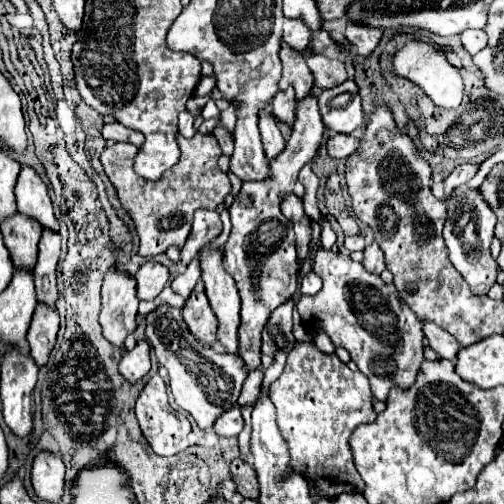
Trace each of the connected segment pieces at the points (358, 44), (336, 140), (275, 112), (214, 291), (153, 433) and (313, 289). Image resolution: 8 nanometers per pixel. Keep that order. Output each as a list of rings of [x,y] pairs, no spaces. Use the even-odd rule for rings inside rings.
[[[348,24],[346,26],[346,38],[350,40],[350,44],[354,44],[356,52],[362,58],[370,58],[374,48],[380,44],[382,30],[378,30],[378,28],[358,28],[356,24]]]
[[[332,134],[326,142],[328,156],[334,160],[348,158],[352,152],[356,152],[356,148],[358,148],[358,140],[350,134]]]
[[[290,88],[286,92],[278,92],[278,96],[274,96],[272,100],[272,116],[276,118],[276,122],[294,124],[294,112],[296,112],[296,100],[294,100],[294,92],[290,92]]]
[[[200,250],[200,268],[202,282],[206,286],[206,296],[210,306],[220,322],[218,340],[226,346],[228,352],[236,354],[238,350],[238,320],[240,320],[240,296],[234,284],[234,278],[222,266],[220,250]]]
[[[152,376],[150,382],[146,384],[146,388],[142,390],[138,402],[136,402],[136,418],[140,422],[140,428],[142,428],[142,434],[144,438],[148,440],[148,444],[152,446],[152,450],[158,454],[158,456],[174,456],[182,450],[186,450],[190,444],[188,444],[188,434],[190,434],[190,420],[174,410],[170,404],[168,404],[168,394],[166,394],[166,384],[160,376]]]
[[[308,272],[304,278],[302,278],[302,286],[300,286],[300,292],[302,294],[316,294],[318,290],[322,288],[322,280],[316,272]]]

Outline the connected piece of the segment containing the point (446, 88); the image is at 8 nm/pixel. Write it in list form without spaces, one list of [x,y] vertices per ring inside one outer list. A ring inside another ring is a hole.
[[[410,42],[406,48],[402,48],[396,58],[394,58],[394,72],[400,74],[402,78],[412,80],[414,84],[418,84],[436,106],[444,106],[444,108],[458,108],[462,102],[462,92],[464,92],[464,84],[462,78],[458,74],[458,70],[454,66],[448,64],[446,56],[442,50],[430,46],[430,44],[422,44],[422,42]]]

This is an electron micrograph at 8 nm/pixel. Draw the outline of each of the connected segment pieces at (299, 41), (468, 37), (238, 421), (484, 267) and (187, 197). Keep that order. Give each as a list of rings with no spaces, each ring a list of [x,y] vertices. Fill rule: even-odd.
[[[290,18],[284,20],[284,42],[292,50],[302,52],[302,48],[306,48],[306,44],[310,42],[310,38],[312,34],[306,32],[306,26],[300,20],[290,20]]]
[[[466,30],[460,34],[464,48],[474,56],[476,52],[480,52],[486,46],[486,34],[484,30]]]
[[[238,406],[226,410],[214,422],[214,430],[216,430],[218,436],[238,436],[242,426],[244,426],[244,420],[242,420],[242,414],[240,414]]]
[[[470,190],[468,196],[452,196],[446,200],[448,220],[444,224],[444,240],[450,250],[450,260],[454,268],[464,276],[474,294],[488,294],[498,276],[496,260],[490,256],[490,242],[494,238],[496,216],[490,206],[482,200],[478,190]]]
[[[196,132],[194,138],[186,140],[178,134],[178,146],[180,146],[180,162],[166,170],[160,180],[150,182],[146,178],[138,178],[132,170],[132,160],[136,156],[136,146],[132,144],[112,144],[100,154],[100,162],[104,166],[104,172],[108,180],[114,184],[116,194],[134,220],[138,238],[140,238],[140,256],[156,256],[164,254],[170,246],[182,248],[190,228],[192,228],[192,214],[198,208],[210,208],[216,210],[224,202],[224,198],[230,194],[230,180],[228,176],[218,168],[218,158],[222,154],[218,140],[212,134],[200,134]],[[170,218],[170,228],[162,228],[162,220]]]

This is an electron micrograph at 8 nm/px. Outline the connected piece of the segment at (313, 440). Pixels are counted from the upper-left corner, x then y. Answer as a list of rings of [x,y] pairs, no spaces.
[[[298,342],[288,354],[284,372],[272,382],[270,398],[278,412],[278,428],[288,442],[288,472],[306,478],[312,500],[362,492],[364,484],[352,464],[348,438],[358,424],[376,420],[368,378],[352,372],[336,354],[320,352],[314,342]]]

